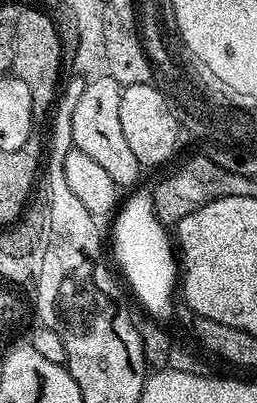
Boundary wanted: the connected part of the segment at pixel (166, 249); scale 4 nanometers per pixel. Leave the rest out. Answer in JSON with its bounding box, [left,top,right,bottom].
[111,183,179,321]

